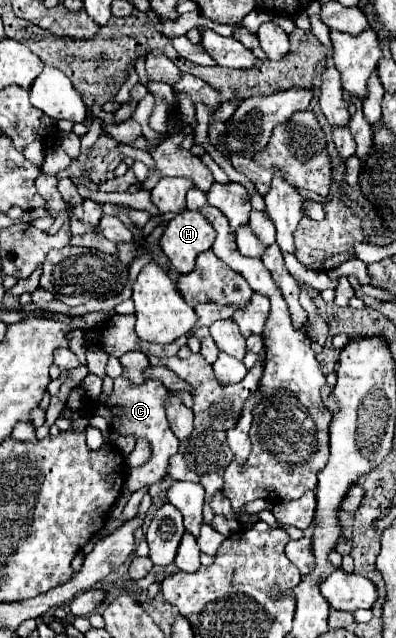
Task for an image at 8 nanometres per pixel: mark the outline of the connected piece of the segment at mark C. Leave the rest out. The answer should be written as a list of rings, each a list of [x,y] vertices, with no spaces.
[[[120,375],[114,379],[114,393],[112,395],[102,391],[98,395],[98,399],[88,401],[88,405],[86,405],[92,415],[100,415],[106,419],[108,429],[112,433],[116,433],[120,437],[132,435],[134,439],[146,439],[150,443],[152,457],[144,465],[140,465],[128,473],[128,487],[132,491],[138,491],[142,487],[150,487],[156,481],[164,479],[168,475],[170,457],[178,453],[178,439],[174,437],[174,433],[168,425],[168,419],[166,419],[166,395],[168,395],[168,389],[160,381],[146,379],[146,383],[134,385],[134,383],[130,383],[130,379]]]

